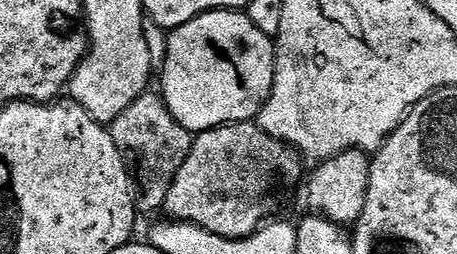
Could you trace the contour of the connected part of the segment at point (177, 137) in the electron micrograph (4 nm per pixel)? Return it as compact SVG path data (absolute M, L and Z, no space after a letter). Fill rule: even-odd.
M154 92L141 95L125 113L109 123L109 129L131 176L136 211L140 215L162 211L169 188L173 188L173 180L177 180L177 172L181 172L181 164L185 164L191 151L191 131L177 124L162 97Z

